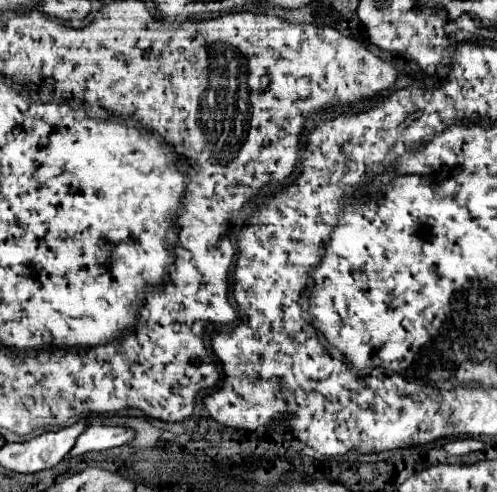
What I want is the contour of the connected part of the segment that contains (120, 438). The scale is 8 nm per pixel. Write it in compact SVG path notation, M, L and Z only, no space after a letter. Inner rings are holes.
M89 425L85 433L77 437L75 447L69 451L69 457L77 457L89 451L103 451L133 439L133 431L125 427L107 427L107 425Z

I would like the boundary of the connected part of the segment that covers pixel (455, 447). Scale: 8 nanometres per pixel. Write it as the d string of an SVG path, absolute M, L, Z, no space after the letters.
M459 439L453 443L445 443L443 449L451 455L465 455L469 451L475 451L475 439Z

